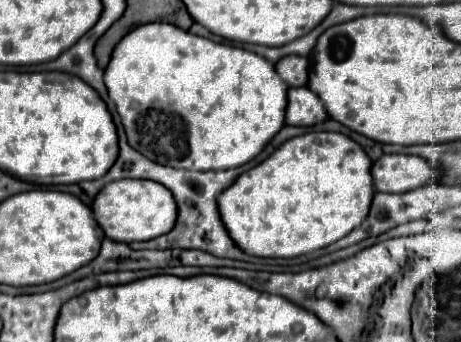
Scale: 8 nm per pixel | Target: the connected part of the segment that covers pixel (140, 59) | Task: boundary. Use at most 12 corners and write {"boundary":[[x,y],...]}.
{"boundary":[[173,24],[105,70],[129,144],[227,170],[285,126],[263,56]]}

